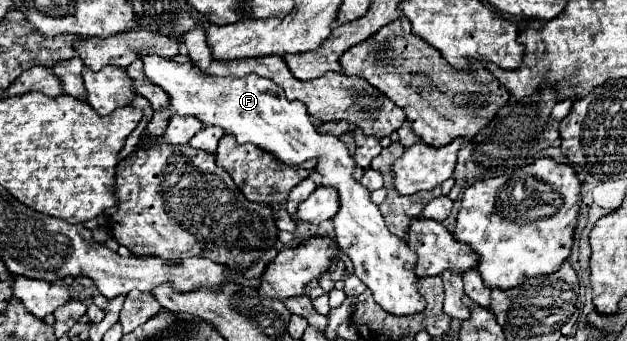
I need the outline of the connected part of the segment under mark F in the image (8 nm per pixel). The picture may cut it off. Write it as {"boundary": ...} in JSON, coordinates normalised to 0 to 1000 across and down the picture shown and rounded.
{"boundary":[[[223,161],[223,173],[230,185],[230,220],[236,226],[236,238],[242,238],[246,249],[258,255],[268,273],[271,314],[281,337],[306,337],[306,343],[319,349],[325,367],[354,372],[360,390],[370,390],[380,419],[405,419],[415,437],[434,449],[443,472],[450,472],[456,484],[478,484],[478,472],[507,466],[507,484],[501,501],[507,501],[514,513],[514,543],[533,548],[542,566],[542,619],[533,636],[533,677],[536,677],[539,724],[565,771],[565,806],[593,853],[596,883],[612,912],[619,912],[625,924],[660,924],[679,900],[679,883],[667,859],[667,836],[663,836],[667,830],[667,812],[660,801],[663,760],[667,760],[663,742],[651,724],[651,713],[644,701],[638,701],[619,677],[606,613],[590,589],[590,560],[581,554],[581,543],[574,543],[565,525],[565,513],[561,513],[565,507],[565,466],[561,466],[558,443],[552,437],[552,425],[539,402],[507,390],[494,355],[494,337],[488,331],[488,314],[478,296],[456,296],[453,267],[440,243],[434,243],[421,226],[408,226],[408,220],[335,226],[335,220],[309,208],[306,185],[281,185],[274,173],[252,167],[252,161]]]}

